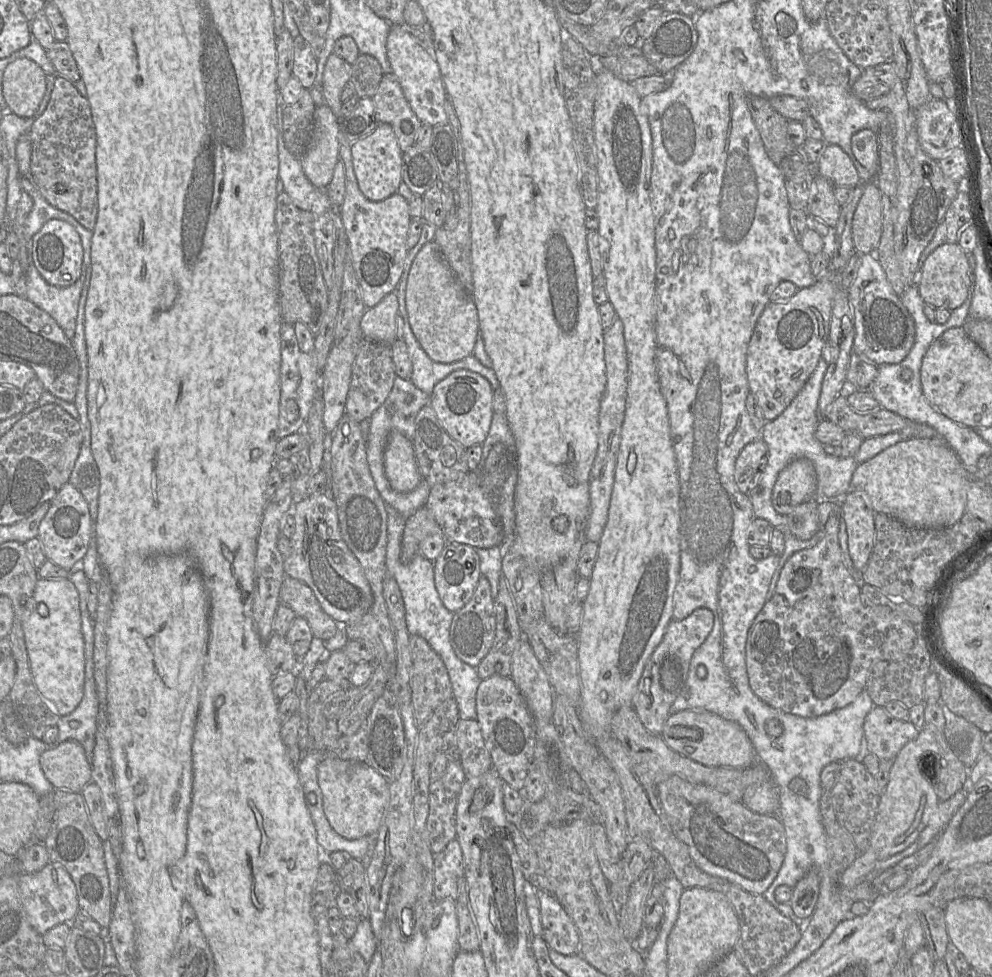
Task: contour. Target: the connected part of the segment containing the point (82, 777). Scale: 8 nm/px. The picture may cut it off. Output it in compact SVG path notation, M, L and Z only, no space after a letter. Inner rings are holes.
M68 740L54 744L40 756L47 780L56 789L81 793L92 782L92 765L81 744Z

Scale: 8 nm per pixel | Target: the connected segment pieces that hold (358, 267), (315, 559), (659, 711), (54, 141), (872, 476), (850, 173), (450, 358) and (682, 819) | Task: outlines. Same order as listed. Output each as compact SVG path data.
M339 132L339 159L345 169L346 192L340 214L347 234L350 256L365 306L372 308L393 293L404 271L411 216L408 200L398 192L382 201L370 201L361 192L353 169L351 142Z
M329 493L308 496L294 505L294 518L290 555L283 561L285 575L308 585L323 611L338 624L358 621L370 609L373 595L359 561L341 536L335 501Z
M698 608L682 620L673 619L669 623L662 641L646 663L632 698L632 706L644 727L651 733L661 734L663 726L670 716L671 705L687 680L691 658L710 634L713 624L713 613L707 608Z
M56 74L50 100L44 112L35 118L27 135L32 145L30 180L54 207L70 214L88 230L94 230L98 217L98 175L96 130L90 103L65 77Z
M909 438L858 464L852 475L850 490L866 495L875 513L886 514L909 528L946 528L957 523L965 514L967 489L971 482L974 482L974 477L943 438Z
M828 144L813 166L813 171L835 186L853 188L861 182L857 169L848 154L838 145Z
M434 241L426 243L413 258L405 294L413 333L433 361L449 364L472 355L479 333L478 313L472 292L460 284Z
M677 775L658 782L656 792L673 832L686 844L698 868L753 894L762 895L767 891L774 882L786 853L785 828L777 816L753 812L740 800L733 799L711 787L691 783Z

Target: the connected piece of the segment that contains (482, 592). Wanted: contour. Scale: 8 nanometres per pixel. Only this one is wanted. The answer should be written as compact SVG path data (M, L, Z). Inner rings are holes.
M481 576L474 594L469 602L454 613L450 627L450 641L456 655L465 663L477 668L479 663L490 651L496 630L494 598L490 583L485 576Z

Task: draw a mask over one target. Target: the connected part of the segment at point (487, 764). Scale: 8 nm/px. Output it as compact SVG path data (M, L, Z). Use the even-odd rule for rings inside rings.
M460 719L456 730L456 749L466 779L477 777L492 768L491 755L486 747L476 719Z

